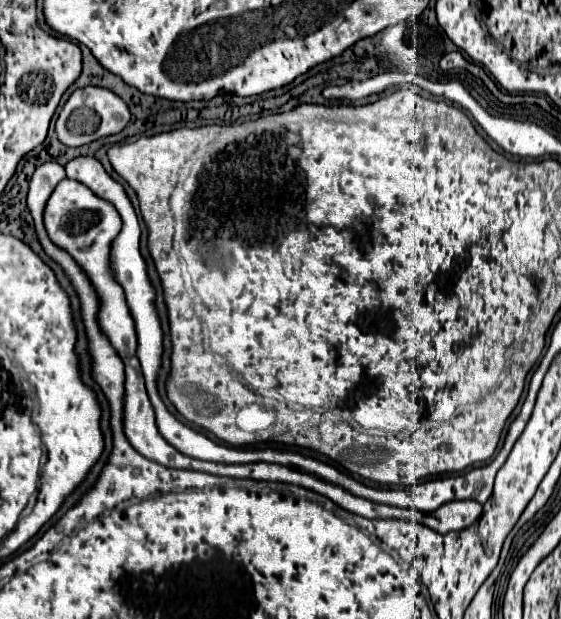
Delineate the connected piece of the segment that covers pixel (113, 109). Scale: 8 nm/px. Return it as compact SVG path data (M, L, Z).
M90 86L90 88L80 88L80 90L72 92L72 96L64 104L64 108L56 120L54 130L58 134L58 140L64 146L78 148L78 146L90 144L94 140L100 140L104 136L112 136L112 134L122 132L128 122L130 122L130 112L128 112L126 102L122 102L122 98L114 96L106 88Z

